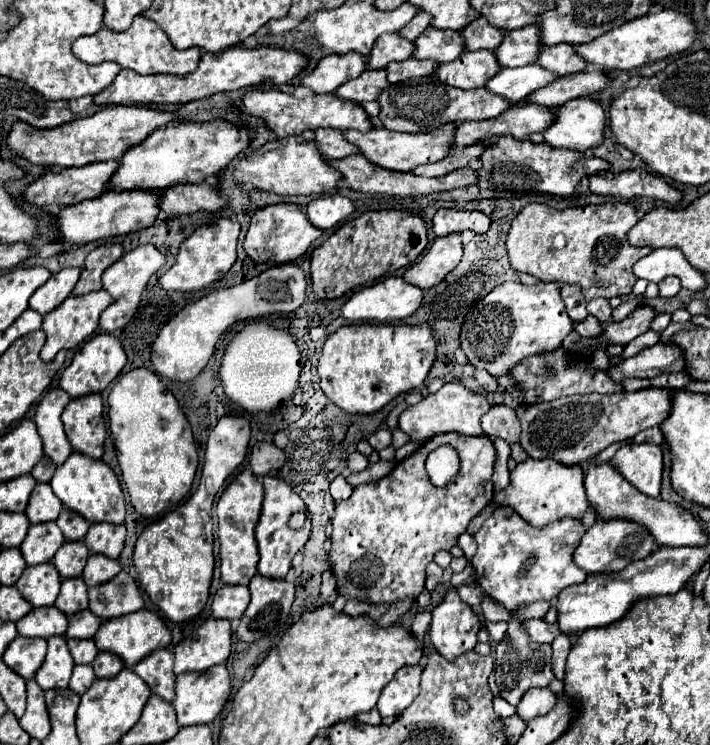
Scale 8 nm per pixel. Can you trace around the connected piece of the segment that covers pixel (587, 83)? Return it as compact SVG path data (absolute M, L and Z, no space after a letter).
M584 70L578 74L568 74L568 76L560 76L558 80L534 90L526 100L518 102L518 106L522 104L538 104L538 102L568 102L572 98L582 98L582 96L592 96L598 90L602 90L608 84L608 78L604 76L604 72L598 70Z

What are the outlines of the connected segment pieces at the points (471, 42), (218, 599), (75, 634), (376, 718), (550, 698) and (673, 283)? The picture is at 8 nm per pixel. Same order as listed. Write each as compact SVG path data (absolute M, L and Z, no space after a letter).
M480 16L478 20L474 20L472 24L468 24L464 30L460 30L460 34L462 34L462 38L464 38L466 50L470 50L470 52L482 50L482 48L494 50L494 48L498 48L498 44L502 42L502 36L504 36L502 30L494 28L494 26L492 26L486 18L482 18L482 16Z
M222 586L218 588L214 602L212 602L212 614L214 618L226 618L234 620L240 618L250 602L248 586Z
M90 610L76 612L74 616L70 616L65 636L77 640L92 639L98 632L100 624L102 620L98 620L98 616L94 616Z
M372 708L370 712L362 712L362 714L358 714L356 720L358 720L358 722L364 722L364 724L372 724L372 726L382 724L382 716L378 714L376 708Z
M532 688L530 692L526 692L526 696L522 696L518 708L516 708L516 716L522 720L534 720L538 716L546 716L546 712L550 712L556 704L556 694L552 694L548 688Z
M670 276L668 280L662 280L662 284L658 284L658 288L660 288L662 298L672 298L682 290L682 284L676 276Z

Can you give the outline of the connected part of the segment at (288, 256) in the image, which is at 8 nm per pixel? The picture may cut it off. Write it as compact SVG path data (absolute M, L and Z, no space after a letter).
M274 204L274 206L264 206L252 214L252 222L244 238L244 250L256 262L286 264L300 258L310 248L310 244L320 236L322 230L312 226L306 214L296 204Z

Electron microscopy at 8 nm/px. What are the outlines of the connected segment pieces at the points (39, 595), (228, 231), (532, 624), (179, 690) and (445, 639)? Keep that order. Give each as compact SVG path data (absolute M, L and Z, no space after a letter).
M52 564L26 566L16 588L32 606L52 606L60 592L60 574Z
M216 218L212 224L200 226L180 244L180 252L176 256L174 266L158 278L160 286L164 290L192 292L192 290L206 288L212 282L220 280L236 262L238 236L240 236L240 224L230 218Z
M524 620L522 628L534 642L552 642L560 634L556 624L546 624L544 620Z
M224 664L212 666L206 672L184 672L176 676L176 698L174 698L174 710L178 716L180 726L192 726L192 724L208 724L212 722L224 708L226 700L230 696L230 676Z
M452 588L444 596L442 604L432 610L428 636L438 654L442 654L446 660L456 660L476 646L476 634L480 628L480 618L458 598L456 590Z

